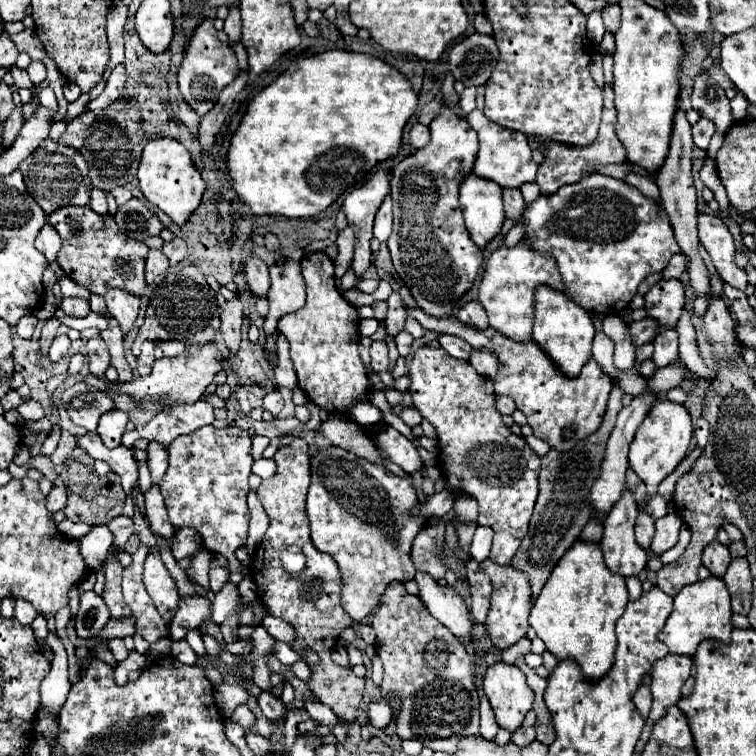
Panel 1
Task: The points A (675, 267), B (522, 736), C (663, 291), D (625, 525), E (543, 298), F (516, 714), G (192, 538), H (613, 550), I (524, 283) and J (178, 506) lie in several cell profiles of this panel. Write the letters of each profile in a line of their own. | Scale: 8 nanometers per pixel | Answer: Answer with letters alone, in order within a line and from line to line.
A
B
C
D H
E
F
G
I
J

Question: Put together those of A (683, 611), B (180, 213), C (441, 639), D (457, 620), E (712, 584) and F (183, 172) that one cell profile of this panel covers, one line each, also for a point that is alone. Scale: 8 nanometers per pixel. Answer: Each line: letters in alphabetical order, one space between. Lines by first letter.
A E
B F
C
D

